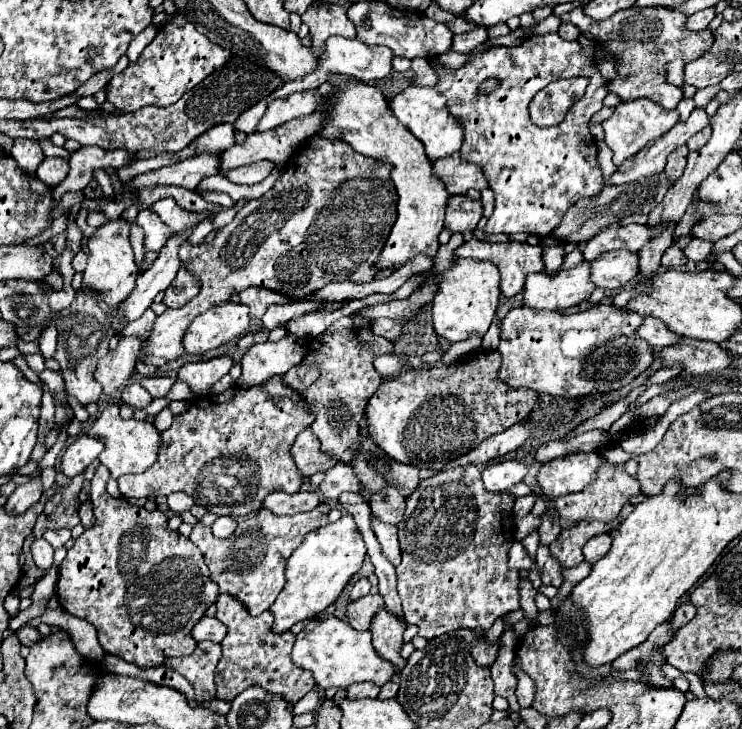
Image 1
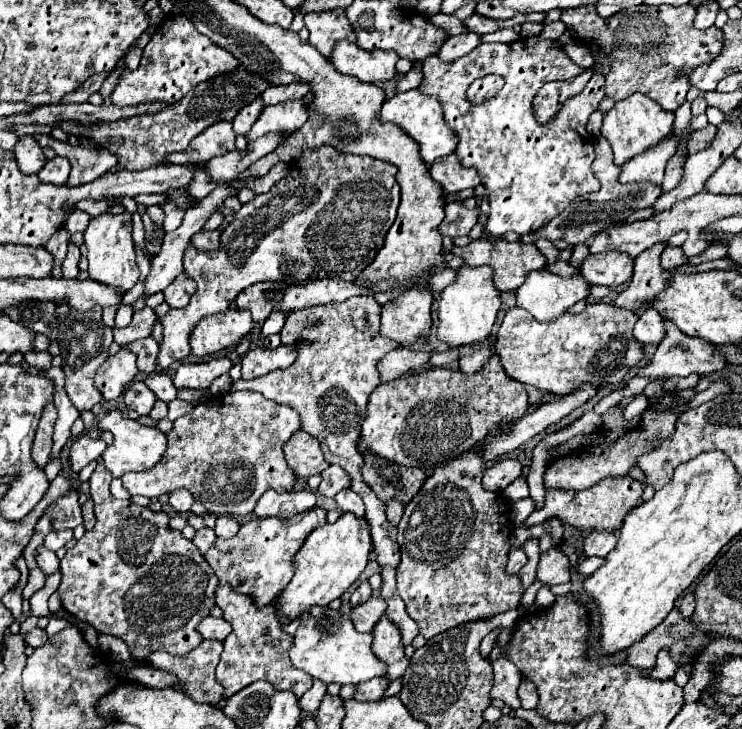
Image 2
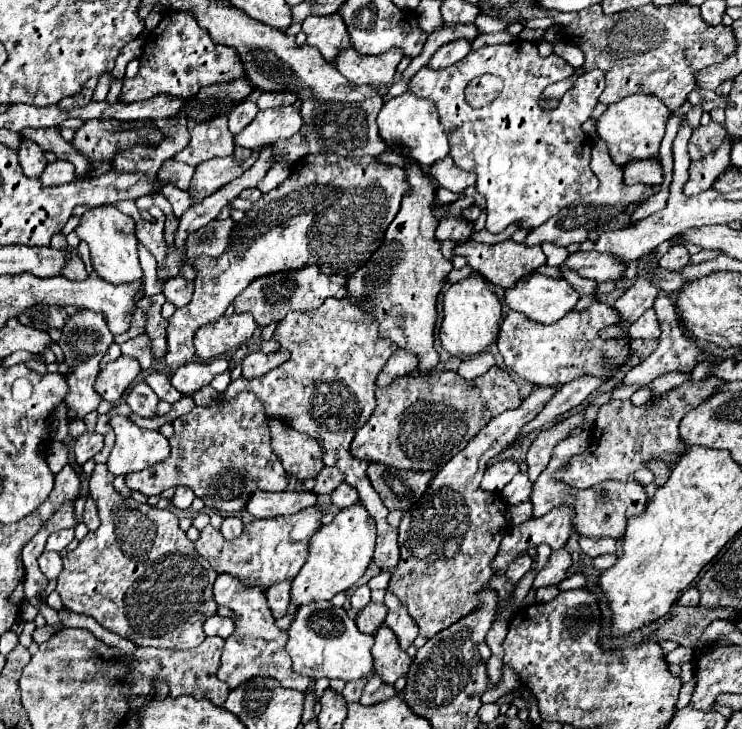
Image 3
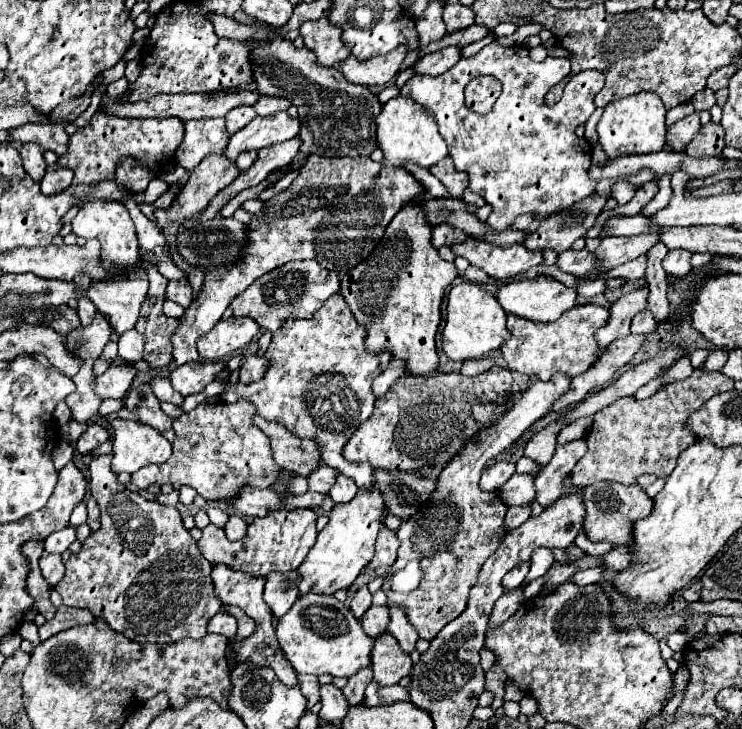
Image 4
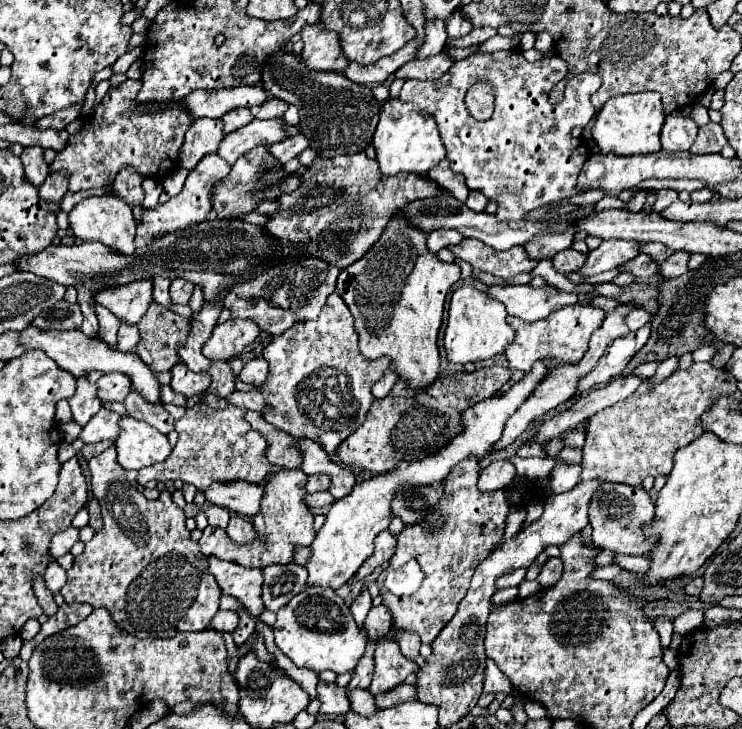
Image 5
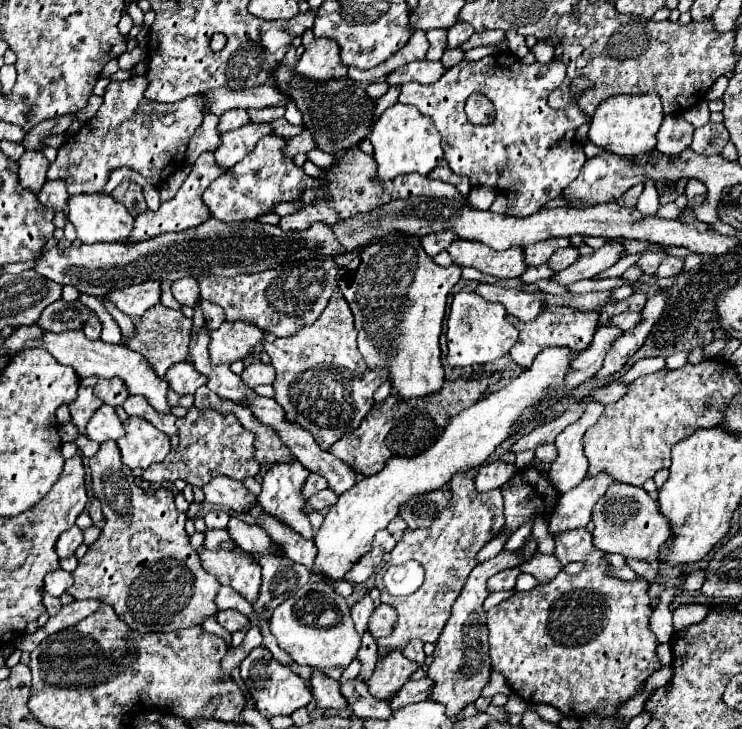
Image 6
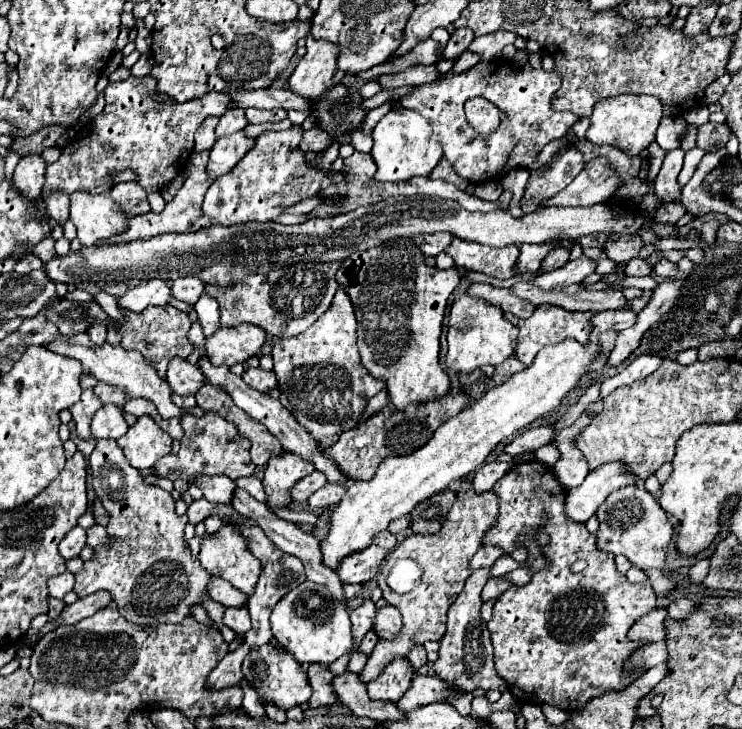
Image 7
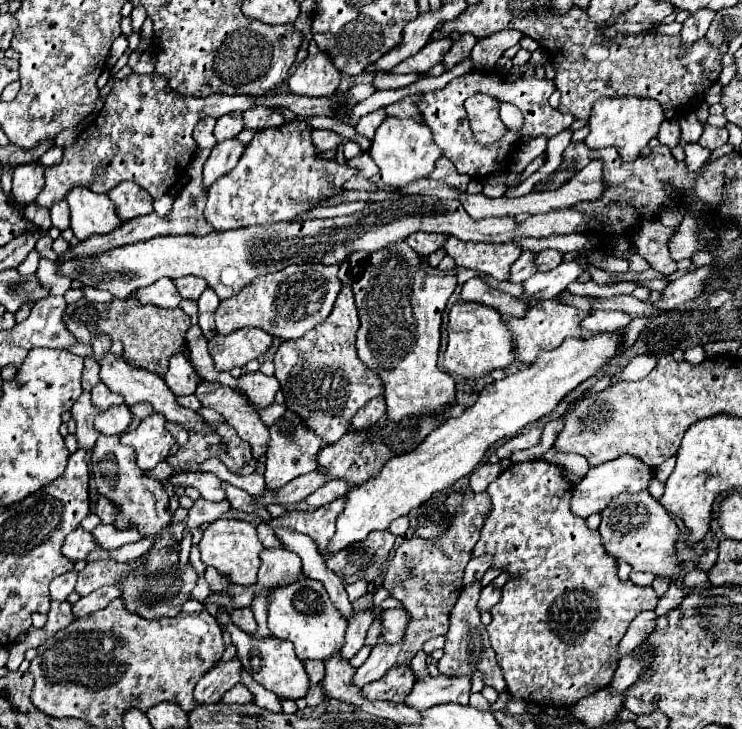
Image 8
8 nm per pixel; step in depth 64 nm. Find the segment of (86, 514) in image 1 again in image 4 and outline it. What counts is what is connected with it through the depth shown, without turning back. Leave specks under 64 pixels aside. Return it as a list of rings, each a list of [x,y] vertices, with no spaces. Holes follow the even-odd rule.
[[[88,498],[86,506],[88,506],[88,522],[86,522],[86,524],[88,524],[92,530],[98,530],[98,528],[100,528],[100,510],[98,510],[96,500],[94,500],[94,498]]]

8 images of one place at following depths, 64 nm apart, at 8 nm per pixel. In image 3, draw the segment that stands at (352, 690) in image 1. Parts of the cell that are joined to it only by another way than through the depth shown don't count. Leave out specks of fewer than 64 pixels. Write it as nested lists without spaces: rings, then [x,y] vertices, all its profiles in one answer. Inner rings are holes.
[[[372,676],[368,680],[368,684],[364,686],[364,692],[362,692],[362,698],[360,698],[360,704],[364,706],[372,706],[372,704],[380,704],[380,702],[386,702],[394,696],[400,696],[400,692],[390,686],[390,684],[382,684],[382,680],[378,680],[378,676]]]

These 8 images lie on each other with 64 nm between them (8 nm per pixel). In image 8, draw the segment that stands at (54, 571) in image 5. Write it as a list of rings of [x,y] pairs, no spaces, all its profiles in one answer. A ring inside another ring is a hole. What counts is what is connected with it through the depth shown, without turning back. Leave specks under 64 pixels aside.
[[[72,570],[72,572],[66,572],[58,578],[54,578],[50,582],[50,598],[56,600],[56,602],[64,602],[68,598],[70,592],[74,592],[74,584],[76,584],[76,578],[78,578],[78,572]]]

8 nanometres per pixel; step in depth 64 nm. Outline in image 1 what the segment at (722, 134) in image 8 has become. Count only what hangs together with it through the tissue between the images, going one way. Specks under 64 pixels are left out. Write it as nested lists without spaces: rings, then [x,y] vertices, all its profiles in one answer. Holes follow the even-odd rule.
[[[708,126],[708,128],[704,128],[704,130],[700,130],[698,134],[694,134],[688,142],[686,142],[686,146],[694,152],[694,150],[698,150],[698,148],[702,148],[708,140],[710,140],[710,136],[712,136],[712,128]]]

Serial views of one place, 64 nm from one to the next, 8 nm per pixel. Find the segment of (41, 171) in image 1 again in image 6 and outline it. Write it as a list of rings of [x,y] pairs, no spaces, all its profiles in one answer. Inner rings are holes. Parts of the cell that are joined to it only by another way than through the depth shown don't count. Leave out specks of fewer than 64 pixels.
[[[52,180],[46,182],[44,188],[38,194],[38,200],[46,206],[52,208],[54,212],[64,212],[66,204],[68,204],[68,192],[66,192],[66,184],[62,184],[62,180]]]

